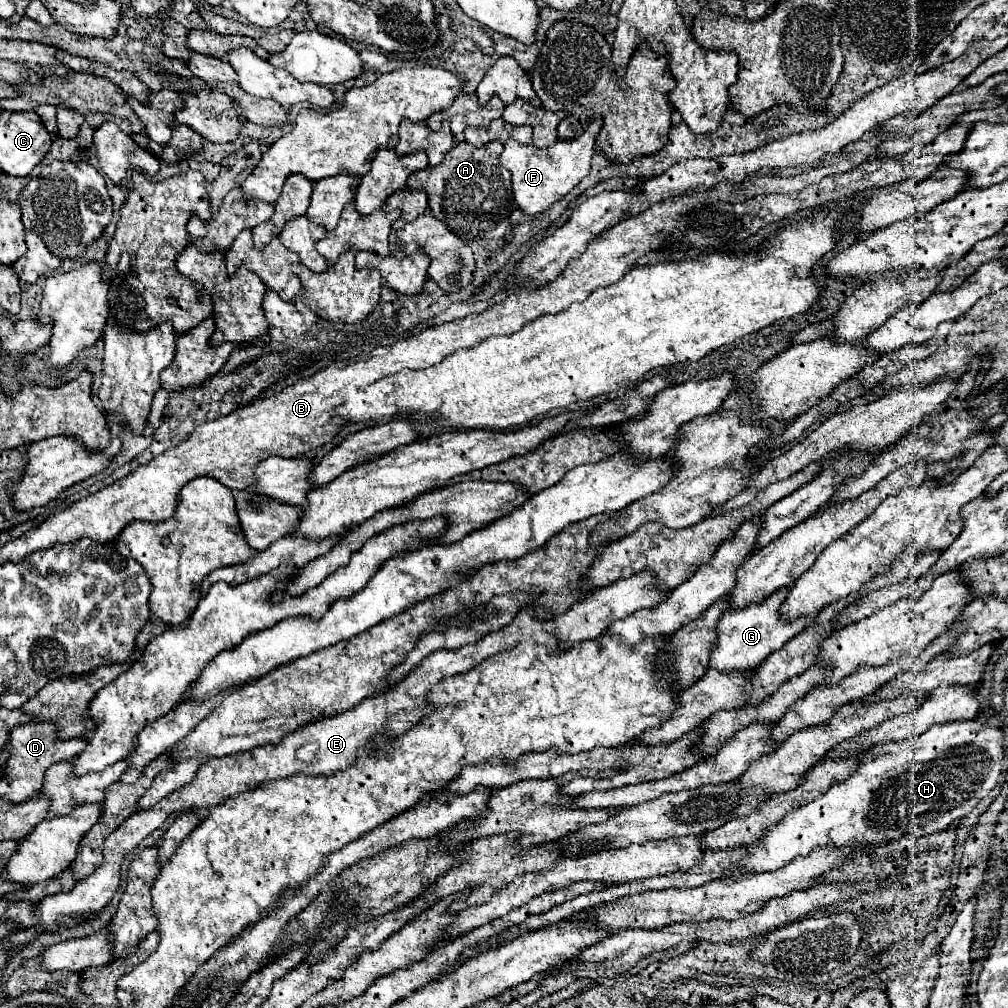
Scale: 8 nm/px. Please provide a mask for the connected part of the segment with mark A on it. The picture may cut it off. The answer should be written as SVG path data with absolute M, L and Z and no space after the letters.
M501 141L475 149L469 143L457 143L433 169L413 173L407 189L421 189L429 197L431 215L445 221L449 229L461 239L489 239L501 237L509 225L509 217L517 204L514 201L511 175L501 167L499 155L503 153Z

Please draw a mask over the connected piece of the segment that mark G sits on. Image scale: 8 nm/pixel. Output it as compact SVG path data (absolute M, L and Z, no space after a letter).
M779 589L777 593L773 593L773 597L769 597L767 601L761 603L753 603L747 605L745 609L729 609L719 625L717 625L717 647L711 653L711 661L709 667L719 669L723 673L729 671L745 671L745 669L755 669L761 665L761 661L765 661L765 657L769 657L769 653L781 649L781 645L785 645L785 641L793 639L797 633L801 633L801 629L805 629L805 625L813 623L813 617L817 617L817 613L803 615L795 621L787 621L781 615L781 605L787 599L789 589Z

